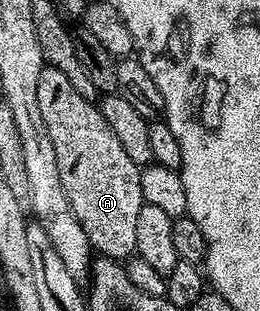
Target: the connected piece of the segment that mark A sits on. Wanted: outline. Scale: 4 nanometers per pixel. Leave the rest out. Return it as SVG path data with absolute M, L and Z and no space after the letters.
M45 67L42 75L38 75L38 108L42 110L42 123L46 123L50 143L54 143L58 175L62 175L66 199L70 199L70 207L74 215L78 215L78 223L82 223L82 231L86 231L93 250L102 257L127 259L133 256L138 243L138 215L145 205L140 182L141 166L126 155L122 143L118 143L114 131L110 131L110 123L102 119L99 108L78 95L78 91L74 91L74 83L62 72Z

